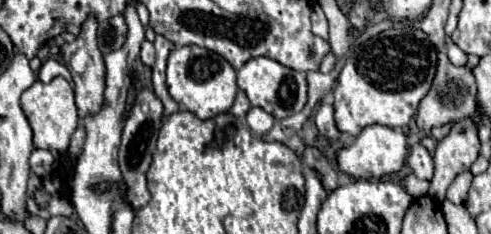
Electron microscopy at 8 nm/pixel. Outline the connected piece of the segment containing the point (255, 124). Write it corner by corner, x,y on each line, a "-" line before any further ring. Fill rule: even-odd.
251,108
251,110
247,112
247,126
251,128
251,132
253,132
255,136
267,134
267,132
271,130
273,122
275,122
275,118
273,118
271,114
263,112
261,108

